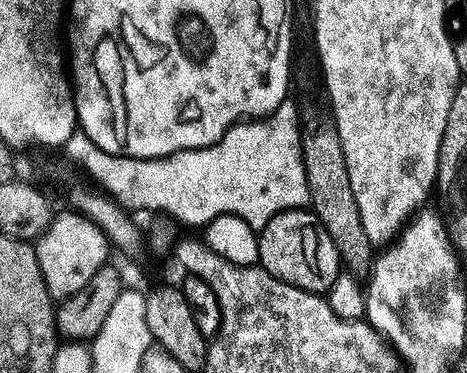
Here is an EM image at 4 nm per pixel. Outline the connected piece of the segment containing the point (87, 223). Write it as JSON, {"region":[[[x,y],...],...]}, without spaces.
{"region":[[[58,213],[49,231],[35,243],[39,268],[43,270],[43,280],[47,282],[49,294],[54,300],[75,296],[75,292],[81,292],[91,280],[95,280],[95,272],[99,272],[111,262],[111,247],[104,232],[82,214],[68,213]]]}

